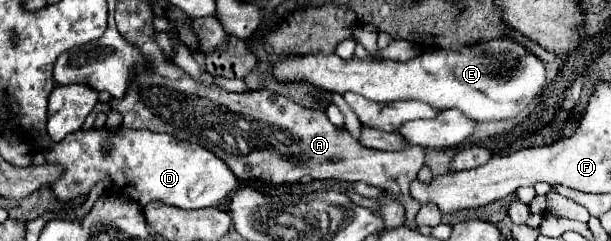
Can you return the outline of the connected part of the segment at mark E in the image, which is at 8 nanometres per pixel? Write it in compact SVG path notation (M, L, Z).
M490 40L482 42L470 48L464 48L462 52L450 52L450 50L426 50L422 56L408 60L408 62L396 62L396 60L382 60L382 58L350 58L342 60L338 54L312 54L312 56L296 56L282 62L276 62L272 68L272 78L280 84L290 82L308 82L316 88L328 90L328 92L356 92L368 100L374 102L394 102L394 100L424 100L436 108L458 108L466 116L470 116L476 122L490 122L490 120L502 120L502 118L514 118L518 116L542 90L546 80L544 62L528 52L522 44L514 40Z

